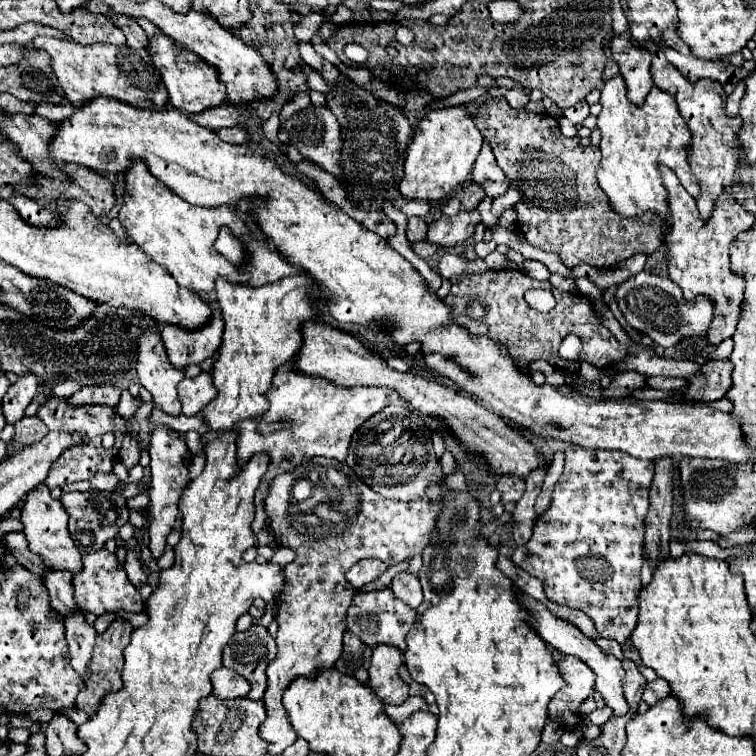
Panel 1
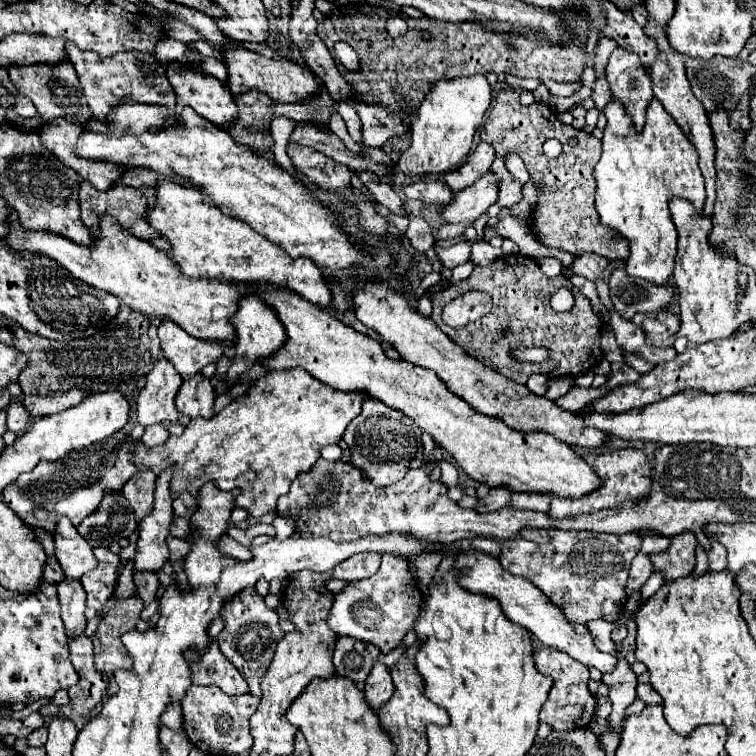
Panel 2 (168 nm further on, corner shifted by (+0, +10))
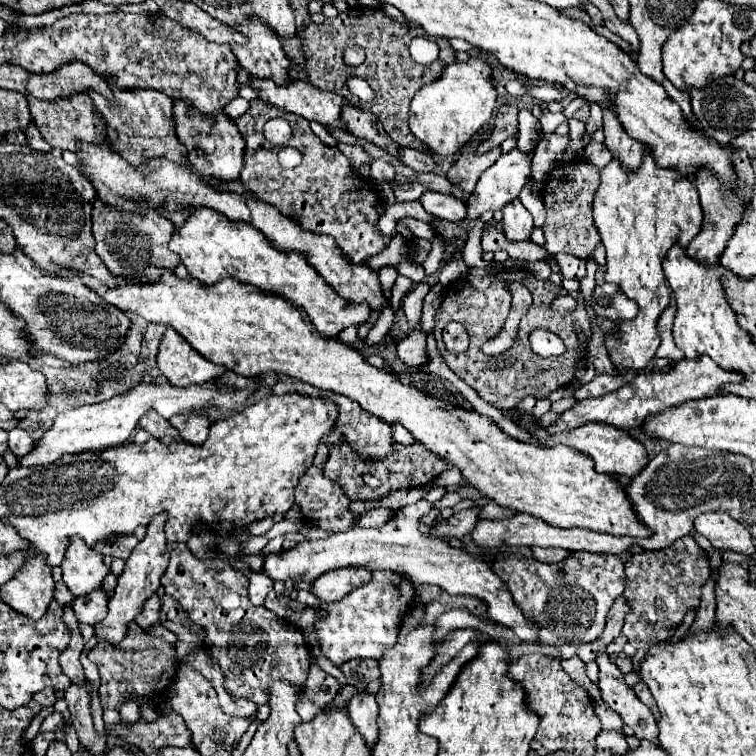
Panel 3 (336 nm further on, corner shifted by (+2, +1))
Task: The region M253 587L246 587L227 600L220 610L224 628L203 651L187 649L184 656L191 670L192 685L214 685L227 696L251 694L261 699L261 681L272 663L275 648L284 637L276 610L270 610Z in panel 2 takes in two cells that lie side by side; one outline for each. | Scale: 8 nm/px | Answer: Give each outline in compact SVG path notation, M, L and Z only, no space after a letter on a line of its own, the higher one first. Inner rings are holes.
M246 587L234 595L232 600L227 600L220 610L220 617L224 628L218 634L217 643L220 651L228 658L229 663L236 667L244 680L248 683L249 693L261 699L261 681L268 667L272 663L275 648L279 640L284 637L278 621L276 610L270 610L264 603L264 598L256 593L253 587Z
M216 638L203 651L187 649L184 656L191 670L192 685L214 685L227 696L249 694L248 683L224 657Z

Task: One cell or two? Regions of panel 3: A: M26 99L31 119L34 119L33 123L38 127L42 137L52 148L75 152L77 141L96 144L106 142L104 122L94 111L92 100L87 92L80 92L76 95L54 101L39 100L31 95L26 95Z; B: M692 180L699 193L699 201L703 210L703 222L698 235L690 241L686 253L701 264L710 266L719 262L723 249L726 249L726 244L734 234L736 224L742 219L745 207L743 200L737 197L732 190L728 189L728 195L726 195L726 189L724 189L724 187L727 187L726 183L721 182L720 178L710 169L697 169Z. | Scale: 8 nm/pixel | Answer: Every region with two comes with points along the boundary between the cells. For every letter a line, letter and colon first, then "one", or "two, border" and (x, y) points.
A: one
B: one

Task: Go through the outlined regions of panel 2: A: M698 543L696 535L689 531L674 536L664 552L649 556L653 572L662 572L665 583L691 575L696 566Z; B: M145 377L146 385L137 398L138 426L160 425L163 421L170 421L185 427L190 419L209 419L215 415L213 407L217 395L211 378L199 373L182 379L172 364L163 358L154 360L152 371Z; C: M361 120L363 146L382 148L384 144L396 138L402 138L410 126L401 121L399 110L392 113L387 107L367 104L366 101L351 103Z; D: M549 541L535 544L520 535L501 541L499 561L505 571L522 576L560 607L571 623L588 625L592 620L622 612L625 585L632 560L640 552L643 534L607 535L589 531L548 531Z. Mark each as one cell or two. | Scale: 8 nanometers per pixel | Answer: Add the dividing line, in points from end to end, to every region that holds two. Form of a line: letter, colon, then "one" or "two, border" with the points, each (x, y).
A: one
B: two, border (183, 379), (174, 396), (174, 405), (181, 414), (189, 419)
C: one
D: one

